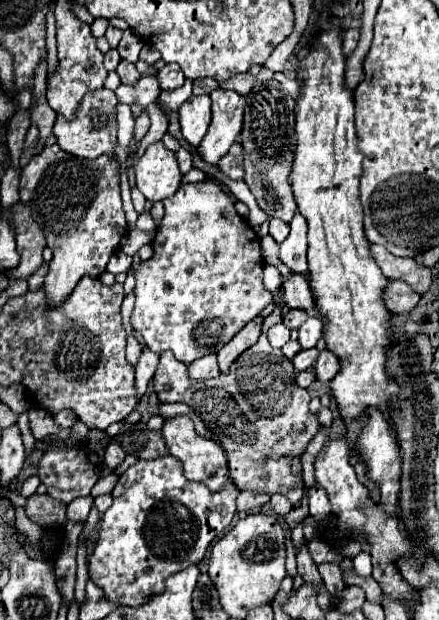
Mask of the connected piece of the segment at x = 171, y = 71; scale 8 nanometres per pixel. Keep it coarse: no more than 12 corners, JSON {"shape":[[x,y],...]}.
{"shape":[[177,64],[157,72],[163,90],[177,90],[185,76]]}

